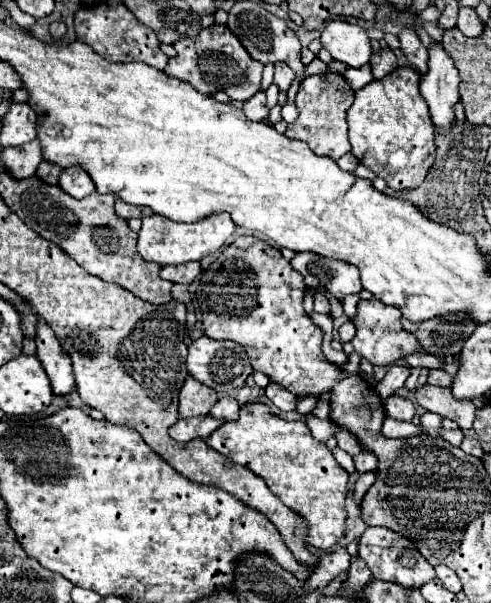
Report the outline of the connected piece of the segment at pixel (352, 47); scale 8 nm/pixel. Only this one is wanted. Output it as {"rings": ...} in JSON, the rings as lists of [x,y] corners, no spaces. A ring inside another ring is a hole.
{"rings":[[[333,20],[323,28],[321,44],[333,60],[339,60],[351,68],[359,68],[371,58],[371,40],[365,30],[341,20]]]}

